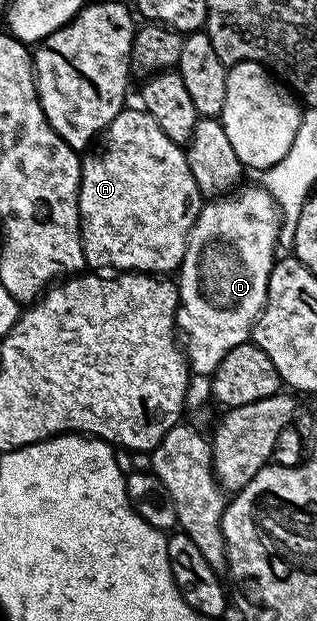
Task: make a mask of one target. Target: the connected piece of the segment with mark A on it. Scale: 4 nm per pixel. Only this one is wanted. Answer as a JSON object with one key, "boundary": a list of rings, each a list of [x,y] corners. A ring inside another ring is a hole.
{"boundary":[[[129,106],[121,111],[96,141],[94,152],[82,159],[79,214],[83,254],[86,265],[93,270],[173,274],[183,262],[189,232],[201,213],[203,197],[189,169],[185,148],[167,138],[149,112],[134,108]]]}

